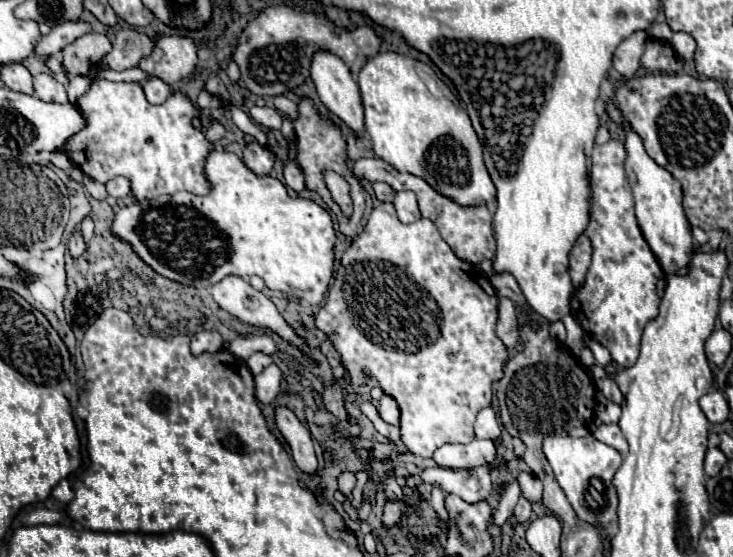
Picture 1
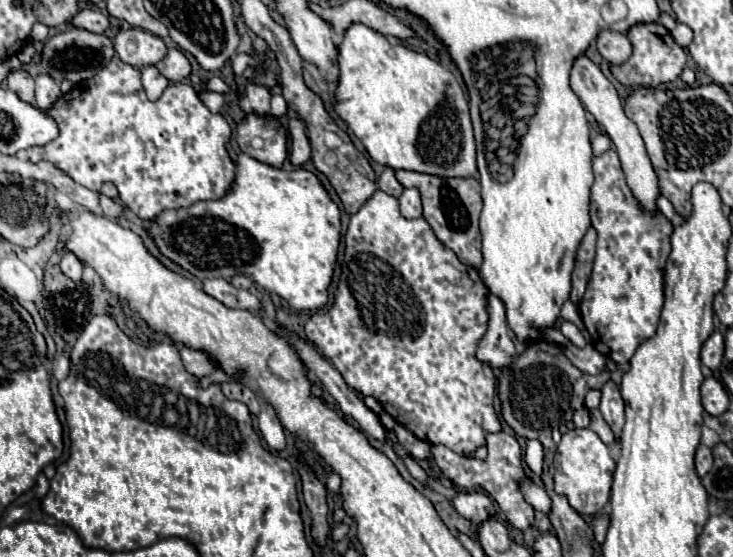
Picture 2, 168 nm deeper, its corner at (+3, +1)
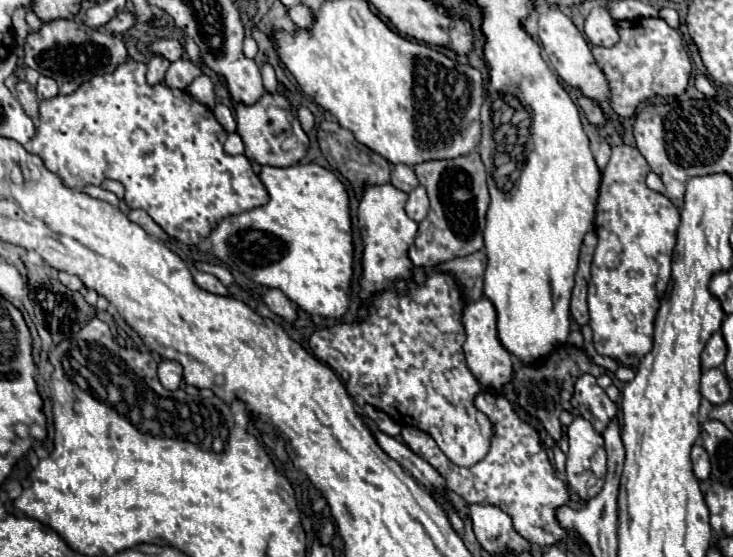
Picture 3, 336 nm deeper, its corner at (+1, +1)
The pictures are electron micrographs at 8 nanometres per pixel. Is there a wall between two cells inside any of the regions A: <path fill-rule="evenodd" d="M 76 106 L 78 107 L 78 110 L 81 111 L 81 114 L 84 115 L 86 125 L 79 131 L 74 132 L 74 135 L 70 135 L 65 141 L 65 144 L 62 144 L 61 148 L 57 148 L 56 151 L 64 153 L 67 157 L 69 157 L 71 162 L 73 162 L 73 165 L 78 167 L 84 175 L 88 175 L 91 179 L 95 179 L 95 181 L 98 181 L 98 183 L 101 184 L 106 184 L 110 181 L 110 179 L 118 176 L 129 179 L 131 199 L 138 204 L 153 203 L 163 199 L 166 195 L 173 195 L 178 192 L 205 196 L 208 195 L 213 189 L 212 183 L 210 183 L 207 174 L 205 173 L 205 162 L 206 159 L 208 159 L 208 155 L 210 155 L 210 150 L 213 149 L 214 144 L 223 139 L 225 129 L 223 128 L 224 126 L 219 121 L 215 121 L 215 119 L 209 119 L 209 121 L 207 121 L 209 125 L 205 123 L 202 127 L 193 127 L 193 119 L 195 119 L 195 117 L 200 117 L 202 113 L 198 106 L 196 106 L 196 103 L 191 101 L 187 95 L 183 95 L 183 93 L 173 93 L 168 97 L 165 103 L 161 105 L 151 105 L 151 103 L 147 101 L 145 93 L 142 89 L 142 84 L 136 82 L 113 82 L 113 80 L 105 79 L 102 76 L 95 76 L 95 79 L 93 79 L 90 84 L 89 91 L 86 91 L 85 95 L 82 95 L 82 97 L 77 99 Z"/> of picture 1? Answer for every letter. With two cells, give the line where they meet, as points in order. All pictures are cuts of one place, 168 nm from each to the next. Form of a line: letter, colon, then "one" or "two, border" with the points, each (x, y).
A: one

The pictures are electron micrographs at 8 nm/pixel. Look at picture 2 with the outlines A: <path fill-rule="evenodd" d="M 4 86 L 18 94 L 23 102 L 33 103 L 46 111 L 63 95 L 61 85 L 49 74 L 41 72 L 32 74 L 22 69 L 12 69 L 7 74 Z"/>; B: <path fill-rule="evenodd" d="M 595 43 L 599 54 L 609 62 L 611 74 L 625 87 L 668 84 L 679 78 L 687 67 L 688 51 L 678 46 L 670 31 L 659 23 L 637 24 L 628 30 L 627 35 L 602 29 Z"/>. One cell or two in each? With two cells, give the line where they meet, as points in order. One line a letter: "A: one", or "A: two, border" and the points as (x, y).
A: two, border (34, 74), (34, 89), (34, 103)
B: two, border (627, 35), (626, 37), (632, 47), (630, 55), (619, 65), (610, 65)

